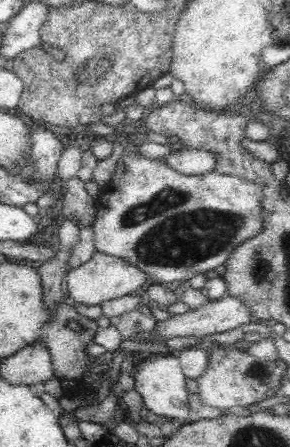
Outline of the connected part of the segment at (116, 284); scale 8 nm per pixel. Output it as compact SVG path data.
M94 251L91 259L76 268L69 269L64 281L66 300L71 304L100 305L104 301L118 299L141 292L149 279L141 269L117 257Z

